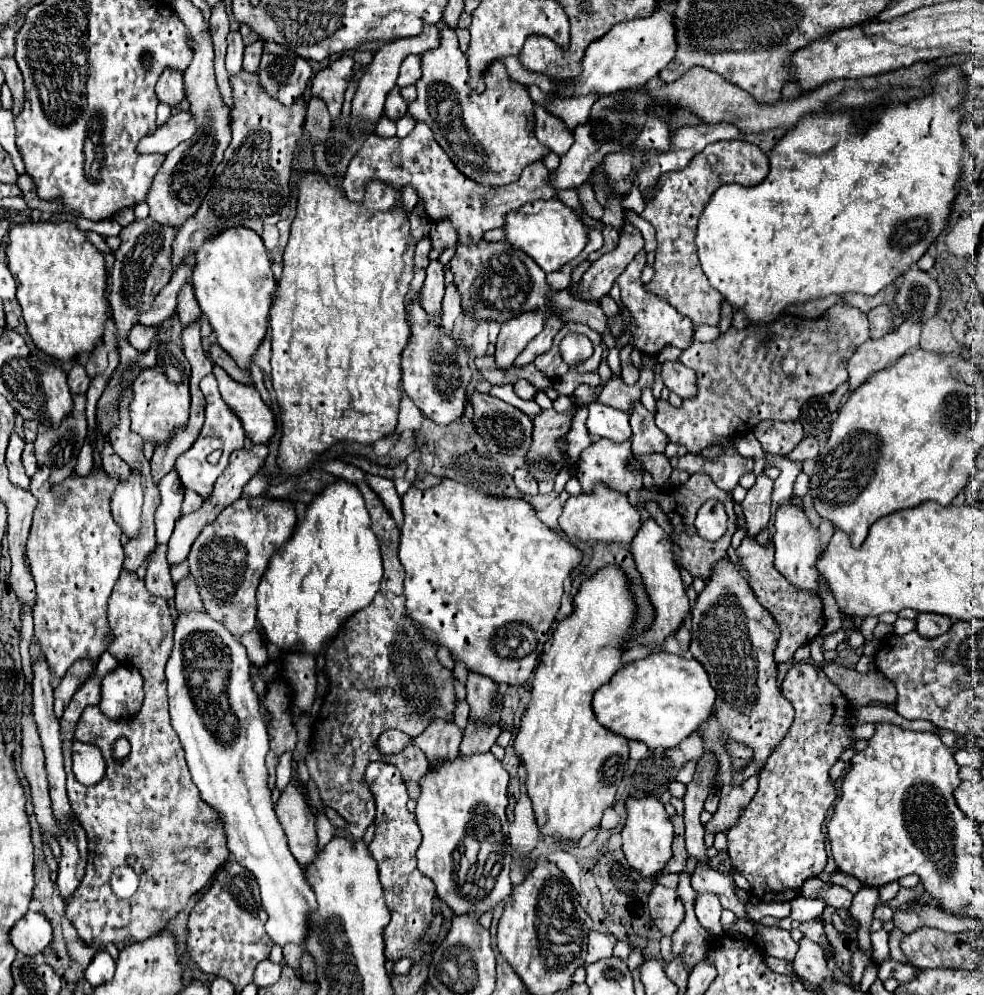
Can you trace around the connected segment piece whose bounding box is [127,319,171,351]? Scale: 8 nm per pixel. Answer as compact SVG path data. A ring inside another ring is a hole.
M167 319L161 327L143 327L143 325L133 325L129 335L127 335L127 343L133 345L139 351L145 351L151 345L153 335L157 335L161 329L167 329L171 323L171 319Z

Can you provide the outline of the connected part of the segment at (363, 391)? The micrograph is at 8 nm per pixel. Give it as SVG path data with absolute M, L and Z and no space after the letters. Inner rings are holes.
M335 141L327 143L325 147L325 155L327 157L327 165L331 169L307 169L305 175L297 181L299 187L299 199L297 199L297 217L291 223L291 235L289 235L289 243L285 247L283 253L283 275L277 281L277 291L273 295L273 305L271 305L271 329L273 329L273 339L271 339L271 347L273 347L273 357L271 357L271 377L273 377L273 387L277 391L277 401L281 407L281 421L283 421L283 437L281 437L281 445L279 445L279 467L283 471L283 477L289 475L299 475L303 469L309 467L309 463L313 463L315 455L321 455L325 449L329 449L333 445L333 441L357 441L357 443L375 443L377 439L395 433L397 429L397 413L399 413L399 399L401 399L401 351L405 349L407 341L409 341L409 323L405 319L405 297L409 293L409 283L413 279L413 255L415 255L415 239L409 231L409 219L405 209L399 205L401 201L401 193L383 183L383 181L369 181L365 183L365 195L361 201L349 201L345 197L345 193L333 185L329 185L329 177L337 175L335 163L337 163L337 153L343 149L343 145L339 147Z

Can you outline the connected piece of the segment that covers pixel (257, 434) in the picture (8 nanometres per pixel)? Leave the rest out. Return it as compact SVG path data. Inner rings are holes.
M213 365L213 375L219 383L219 391L225 403L241 417L247 437L251 437L253 443L267 443L275 435L275 415L261 401L259 391L255 387L233 381L217 365Z

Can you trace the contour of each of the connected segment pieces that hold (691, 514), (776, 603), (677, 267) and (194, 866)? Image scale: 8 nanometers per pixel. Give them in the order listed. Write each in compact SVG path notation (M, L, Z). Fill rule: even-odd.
M693 473L687 483L669 487L667 491L651 493L647 487L641 487L641 493L639 493L639 507L645 507L647 501L657 501L659 507L661 507L661 511L665 513L665 517L667 517L669 523L673 525L673 535L671 535L671 539L681 547L679 557L677 557L677 565L683 567L683 569L687 569L693 577L701 577L701 579L709 581L709 579L711 579L711 573L713 573L713 567L717 565L717 561L721 561L723 557L727 557L727 549L731 547L731 537L733 537L733 533L735 533L735 511L733 511L735 501L731 499L731 495L729 495L727 491L719 489L719 487L709 479L709 475L705 475L705 473ZM712 498L723 502L725 511L727 511L727 517L729 517L725 535L723 535L719 541L713 541L713 543L701 539L701 537L697 535L695 527L693 527L693 521L696 519L697 511L707 500Z
M743 539L741 547L737 549L737 555L741 557L743 567L749 571L749 585L755 593L755 599L773 615L773 619L777 621L777 625L781 627L781 637L779 637L779 645L775 649L775 661L777 663L785 663L793 657L793 653L811 643L819 631L823 629L823 605L821 599L803 591L797 591L789 585L789 581L773 567L773 545L759 545L755 539Z
M717 141L707 145L699 155L693 157L693 161L681 169L681 171L669 171L663 173L657 181L657 185L653 187L653 199L647 203L645 211L641 213L641 217L645 221L649 221L655 231L657 231L657 251L655 251L655 275L653 279L645 285L645 289L657 297L663 297L667 303L671 303L679 313L683 313L685 317L689 317L693 321L693 325L717 325L721 319L721 303L723 303L723 295L719 295L709 281L705 279L705 273L701 271L699 259L697 259L697 245L695 245L695 231L697 231L697 221L705 209L705 205L709 203L713 191L717 191L721 185L725 183L737 183L743 187L753 187L759 185L769 173L769 161L767 155L753 143L747 141Z
M123 575L113 587L113 595L109 597L107 607L107 623L111 629L111 643L107 651L123 665L133 665L141 671L145 679L145 699L139 709L129 719L109 719L101 713L97 705L87 707L77 723L75 741L91 743L101 749L105 759L105 777L93 785L81 785L71 771L71 741L63 741L63 759L67 773L67 797L73 807L73 813L79 825L87 831L87 847L89 861L85 867L85 875L75 889L75 893L65 903L65 917L77 929L77 935L93 949L101 949L107 943L129 943L143 941L153 935L153 931L163 931L167 921L173 919L187 901L201 891L211 875L229 859L229 851L225 847L225 833L221 831L221 823L217 823L217 815L205 807L199 799L199 791L189 775L189 767L185 763L185 751L177 739L177 733L169 727L169 711L167 711L167 687L165 687L165 663L169 659L169 651L173 645L173 619L171 609L165 599L149 595L145 591L143 581L137 575ZM125 737L131 745L131 753L123 763L115 763L111 749L115 739ZM129 865L139 877L139 889L131 899L119 899L113 895L109 887L109 879L113 867Z

